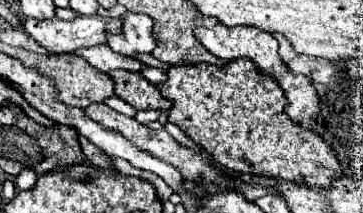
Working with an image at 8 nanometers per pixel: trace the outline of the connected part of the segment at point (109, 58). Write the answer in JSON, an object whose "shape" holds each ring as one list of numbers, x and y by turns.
{"shape":[[105,43,89,47,89,49,79,49,79,51,75,51,75,55,83,57,91,67,99,69,101,73,109,73,115,69,125,69,125,71,137,73,141,67,145,67,143,63,139,63,133,57,123,57,123,55,111,51,111,47]]}

